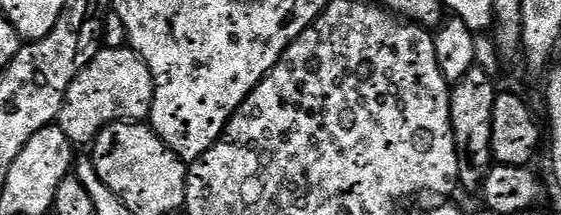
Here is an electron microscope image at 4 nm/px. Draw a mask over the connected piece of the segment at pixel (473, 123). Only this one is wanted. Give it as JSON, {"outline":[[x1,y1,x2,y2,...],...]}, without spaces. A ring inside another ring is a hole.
{"outline":[[477,65,472,67,468,76,464,76,464,80,453,83,450,92,450,115,460,164,458,181,463,191,481,191,491,166,495,165,492,152,492,104,496,104,499,91,494,87,494,81,488,72,484,72]]}

